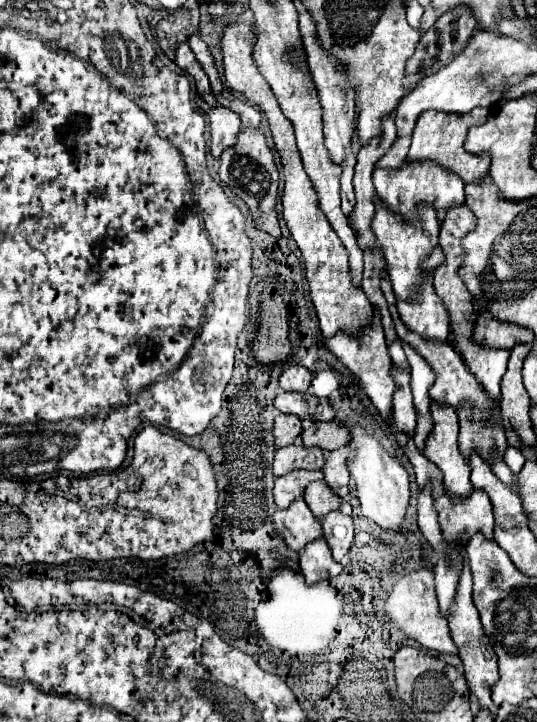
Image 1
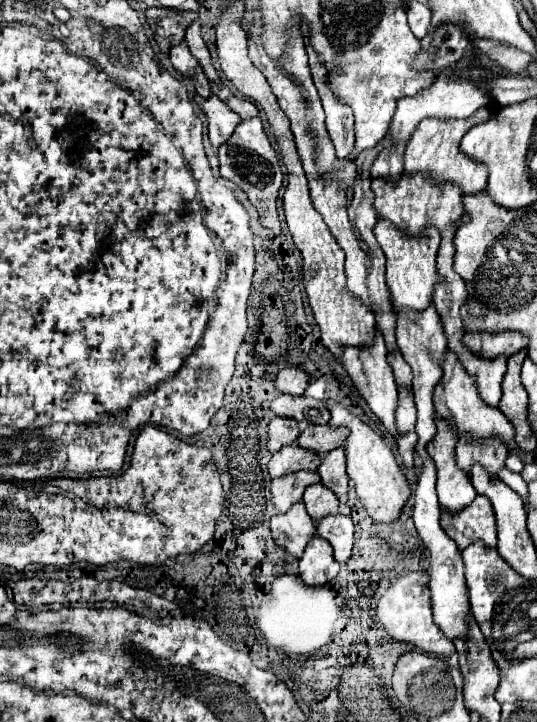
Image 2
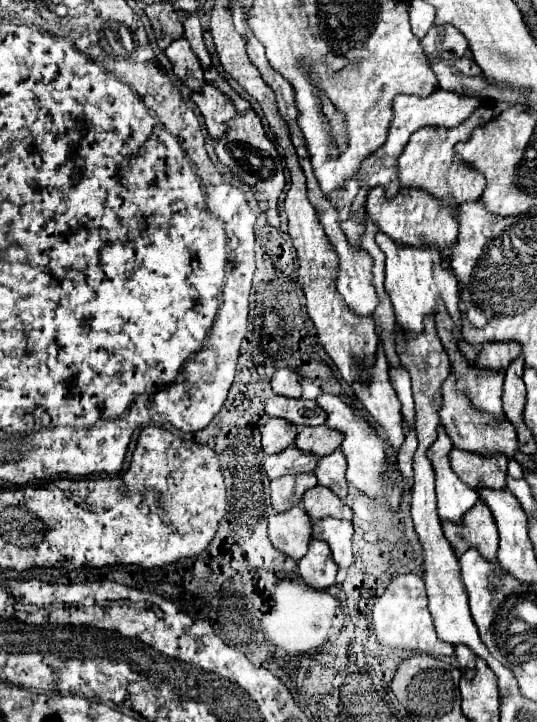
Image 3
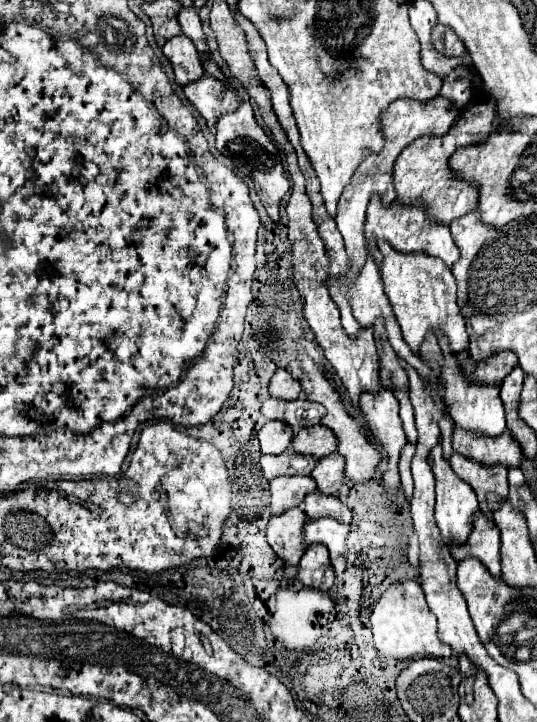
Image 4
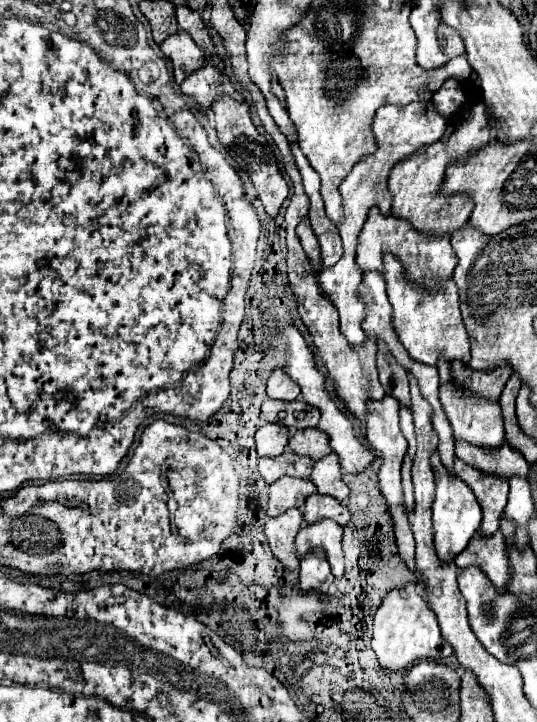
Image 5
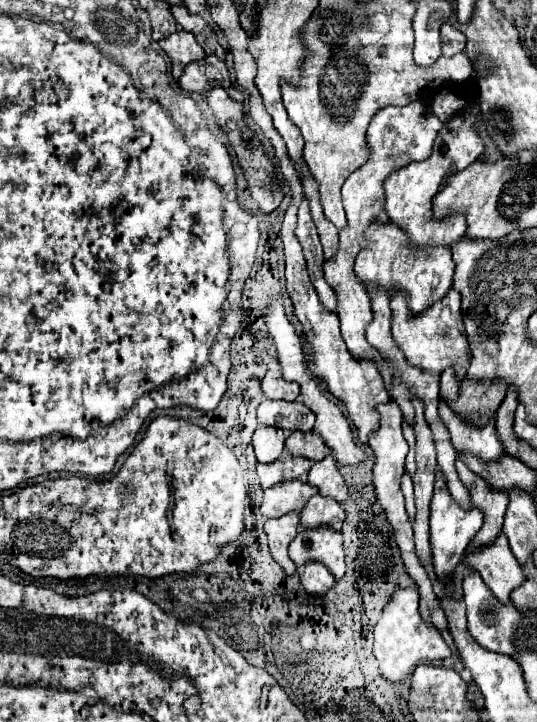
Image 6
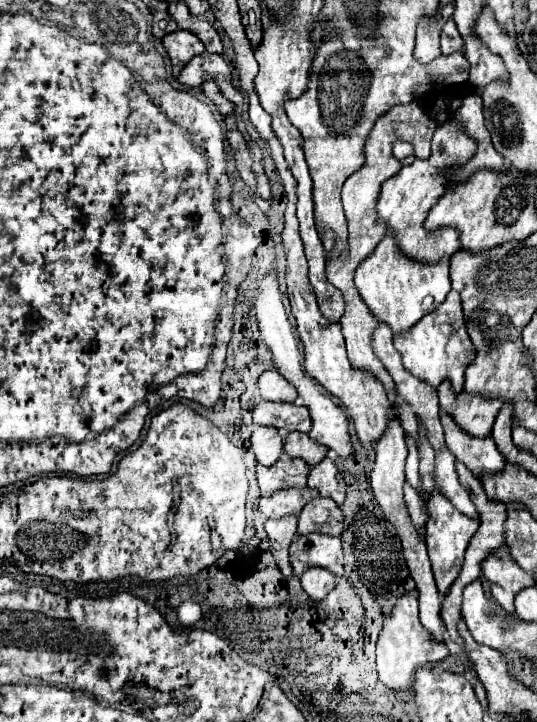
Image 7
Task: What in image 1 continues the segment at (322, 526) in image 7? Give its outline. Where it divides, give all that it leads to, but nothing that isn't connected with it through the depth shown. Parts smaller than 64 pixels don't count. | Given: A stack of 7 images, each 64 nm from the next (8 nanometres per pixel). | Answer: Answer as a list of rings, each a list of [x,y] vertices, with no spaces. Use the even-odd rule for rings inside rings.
[[[324,480],[310,482],[308,488],[306,488],[306,492],[304,492],[304,500],[306,500],[308,508],[312,510],[312,514],[318,520],[322,520],[328,512],[338,510],[340,504],[342,504],[342,498],[336,496]]]

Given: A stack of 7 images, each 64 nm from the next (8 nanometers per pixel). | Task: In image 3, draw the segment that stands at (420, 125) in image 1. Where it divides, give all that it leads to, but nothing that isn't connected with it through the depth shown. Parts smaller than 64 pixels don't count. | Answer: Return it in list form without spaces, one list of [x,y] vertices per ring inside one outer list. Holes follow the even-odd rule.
[[[476,110],[468,120],[464,120],[456,128],[438,128],[438,126],[428,128],[428,126],[424,126],[418,132],[414,132],[410,136],[400,160],[398,160],[400,186],[402,188],[422,188],[422,190],[434,194],[436,198],[452,196],[456,200],[456,204],[462,204],[466,200],[476,200],[482,194],[486,180],[480,172],[476,172],[474,168],[464,164],[464,160],[454,152],[454,146],[458,142],[464,142],[476,126],[486,124],[492,118],[494,118],[492,110]]]

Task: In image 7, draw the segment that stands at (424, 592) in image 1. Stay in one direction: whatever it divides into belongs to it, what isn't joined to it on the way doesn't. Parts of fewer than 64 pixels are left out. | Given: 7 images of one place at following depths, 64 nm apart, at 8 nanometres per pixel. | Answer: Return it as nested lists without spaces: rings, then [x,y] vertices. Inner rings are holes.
[[[404,594],[400,600],[394,604],[392,612],[386,614],[382,622],[382,630],[378,634],[376,642],[376,664],[380,668],[380,680],[392,688],[392,690],[404,690],[412,686],[414,674],[418,668],[430,664],[430,662],[440,662],[448,656],[448,648],[444,642],[432,640],[428,630],[420,624],[418,620],[418,596],[416,594]]]

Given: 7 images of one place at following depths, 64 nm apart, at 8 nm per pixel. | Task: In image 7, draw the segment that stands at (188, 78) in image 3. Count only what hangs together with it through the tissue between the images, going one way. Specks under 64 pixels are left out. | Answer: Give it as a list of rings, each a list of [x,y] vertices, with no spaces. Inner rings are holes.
[[[178,30],[178,32],[172,32],[168,36],[162,38],[162,44],[164,44],[164,50],[168,52],[170,56],[170,62],[172,62],[172,74],[178,78],[180,76],[180,70],[198,54],[204,52],[204,46],[200,44],[200,40],[196,36],[192,36],[192,32],[186,32],[186,30]]]

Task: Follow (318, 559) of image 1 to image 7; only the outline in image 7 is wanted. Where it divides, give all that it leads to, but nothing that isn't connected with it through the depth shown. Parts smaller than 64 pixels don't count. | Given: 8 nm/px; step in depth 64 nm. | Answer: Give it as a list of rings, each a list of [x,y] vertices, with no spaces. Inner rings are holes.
[[[314,566],[300,576],[300,582],[312,600],[322,600],[336,586],[336,576],[320,566]]]

